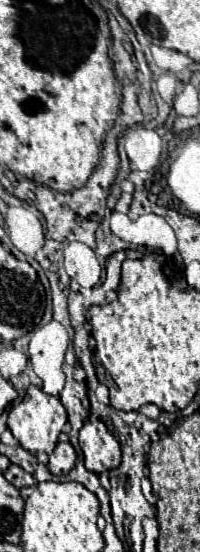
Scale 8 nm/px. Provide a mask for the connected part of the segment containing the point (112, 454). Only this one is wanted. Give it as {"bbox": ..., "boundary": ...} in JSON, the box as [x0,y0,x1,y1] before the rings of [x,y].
{"bbox":[80,419,122,475],"boundary":[[[88,419],[80,429],[80,449],[84,453],[86,469],[96,475],[116,469],[116,465],[122,461],[120,443],[98,419]]]}

